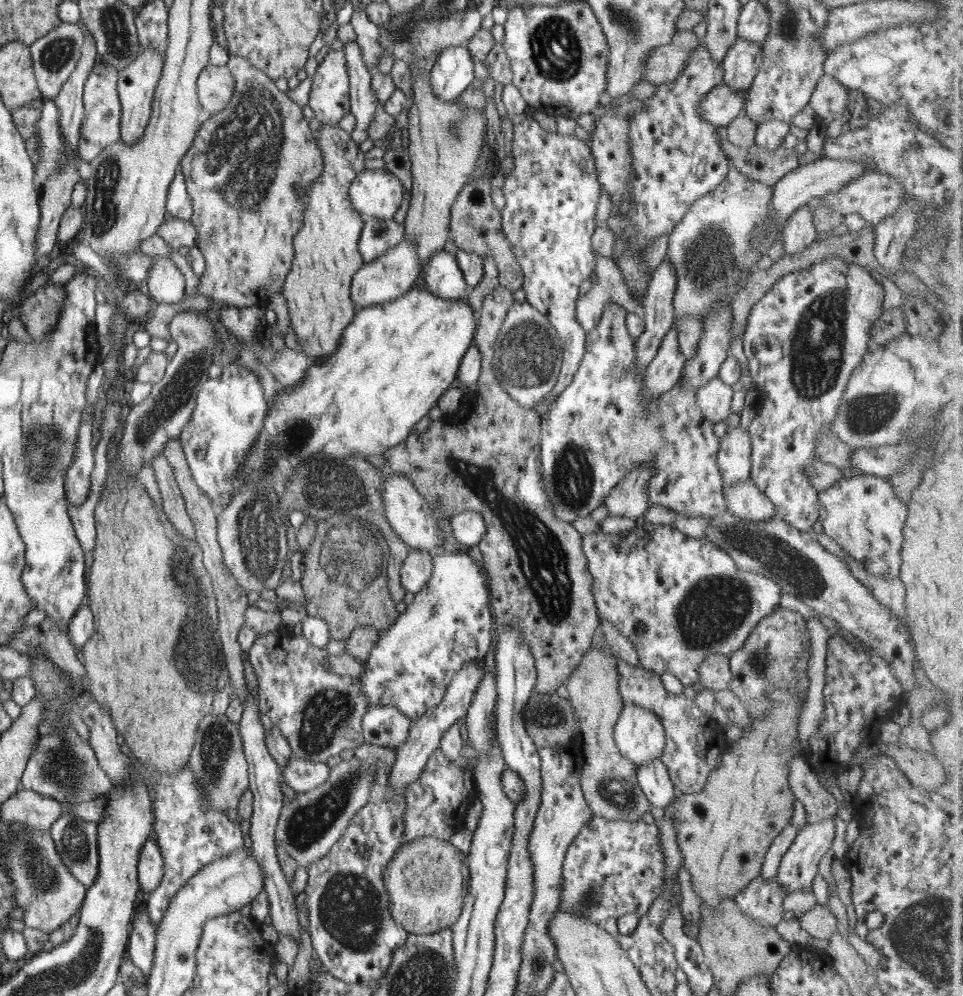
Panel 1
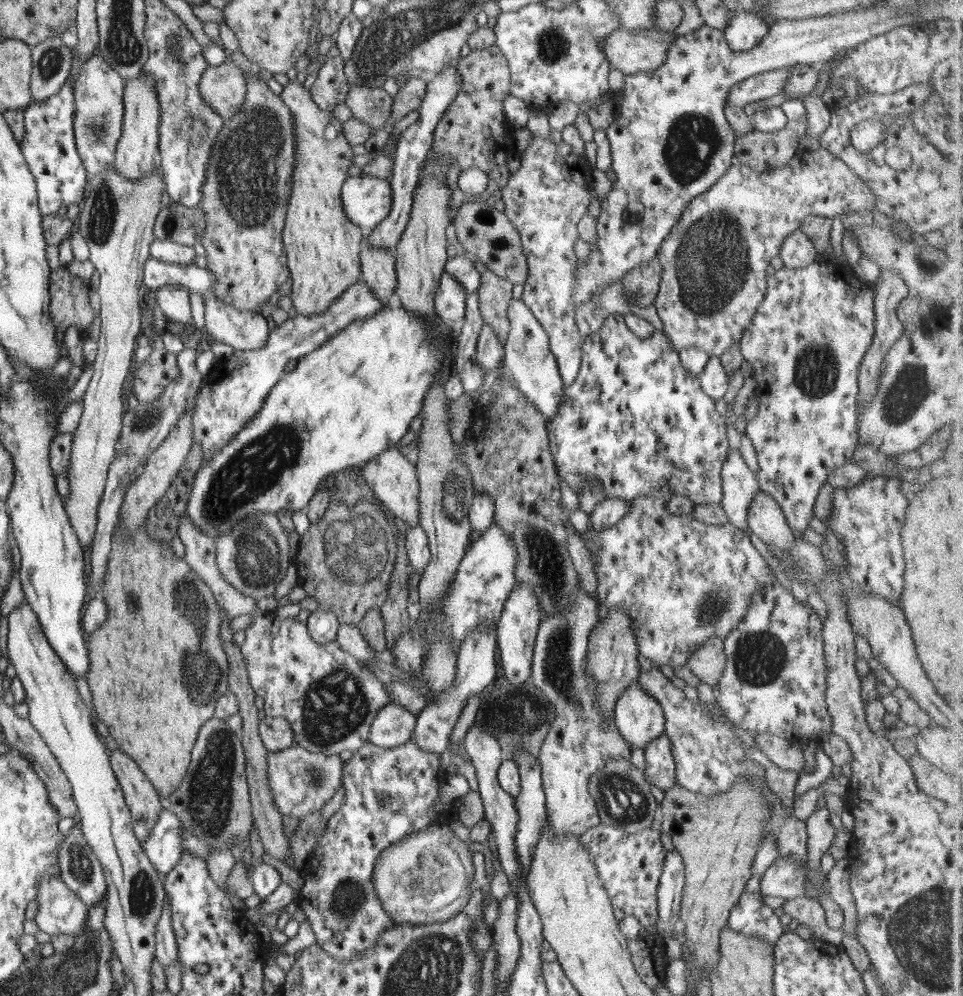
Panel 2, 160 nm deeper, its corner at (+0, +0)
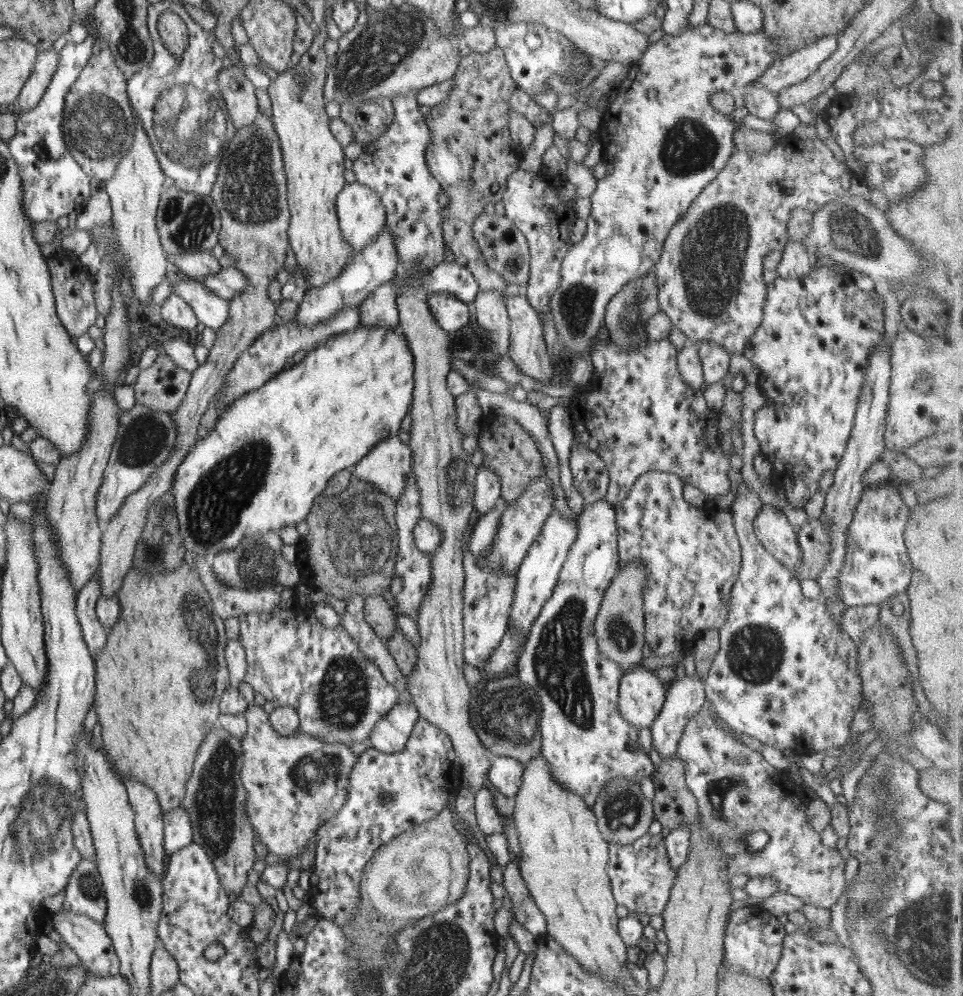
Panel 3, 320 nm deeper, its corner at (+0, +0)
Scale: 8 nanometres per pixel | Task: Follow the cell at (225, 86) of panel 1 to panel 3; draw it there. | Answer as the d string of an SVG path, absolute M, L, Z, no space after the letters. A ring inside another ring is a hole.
M224 67L217 83L227 106L229 122L236 129L250 126L259 113L258 100L254 84L244 75L244 67Z

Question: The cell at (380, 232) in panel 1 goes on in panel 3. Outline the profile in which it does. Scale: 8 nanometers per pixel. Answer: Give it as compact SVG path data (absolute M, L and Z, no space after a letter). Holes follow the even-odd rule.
M393 280L381 284L372 294L361 302L358 327L372 326L394 330L399 324L397 291Z

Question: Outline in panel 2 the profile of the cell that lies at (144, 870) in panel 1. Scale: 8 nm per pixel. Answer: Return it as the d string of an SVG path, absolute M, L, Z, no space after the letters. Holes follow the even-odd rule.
M164 809L150 832L150 837L142 843L146 858L162 877L168 875L181 860L182 826L176 814Z

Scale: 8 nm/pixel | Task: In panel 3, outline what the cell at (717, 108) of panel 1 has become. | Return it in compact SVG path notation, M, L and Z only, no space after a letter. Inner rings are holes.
M825 36L810 42L804 48L776 60L754 80L763 84L777 98L783 88L802 82L837 49L837 36Z

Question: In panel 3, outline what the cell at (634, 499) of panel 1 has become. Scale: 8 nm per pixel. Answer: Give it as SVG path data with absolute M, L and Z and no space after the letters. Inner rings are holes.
M600 500L593 503L585 502L583 511L578 517L578 536L574 541L574 544L570 547L567 558L564 561L562 570L560 571L558 582L553 588L553 593L550 598L546 600L542 611L538 614L536 621L532 623L530 634L527 636L525 647L521 652L519 659L517 660L517 674L519 680L532 687L541 700L543 709L541 710L541 716L538 722L539 731L541 732L541 755L546 758L550 763L551 771L553 772L554 778L562 784L563 787L570 789L573 793L580 795L588 805L588 808L593 808L600 791L613 778L627 778L632 784L636 786L640 785L640 780L651 777L654 772L654 765L650 761L649 754L646 753L638 745L638 732L639 728L631 725L618 710L618 697L619 697L619 682L623 675L623 670L619 664L611 661L610 658L605 657L599 649L597 638L594 636L594 623L600 612L600 605L604 596L606 587L613 581L613 578L617 576L619 572L619 550L617 545L617 522L614 510L614 504L609 503L606 500Z

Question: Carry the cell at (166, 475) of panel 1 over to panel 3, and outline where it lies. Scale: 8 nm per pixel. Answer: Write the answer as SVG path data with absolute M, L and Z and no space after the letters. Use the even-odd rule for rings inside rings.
M196 556L195 560L195 572L210 592L211 606L220 619L239 617L248 612L271 612L278 607L281 596L272 587L247 591L226 586L215 576L212 562L203 556Z

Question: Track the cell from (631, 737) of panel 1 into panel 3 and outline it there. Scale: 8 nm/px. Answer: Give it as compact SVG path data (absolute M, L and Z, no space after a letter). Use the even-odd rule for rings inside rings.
M644 667L626 671L618 685L620 714L639 730L650 728L663 707L667 686Z

